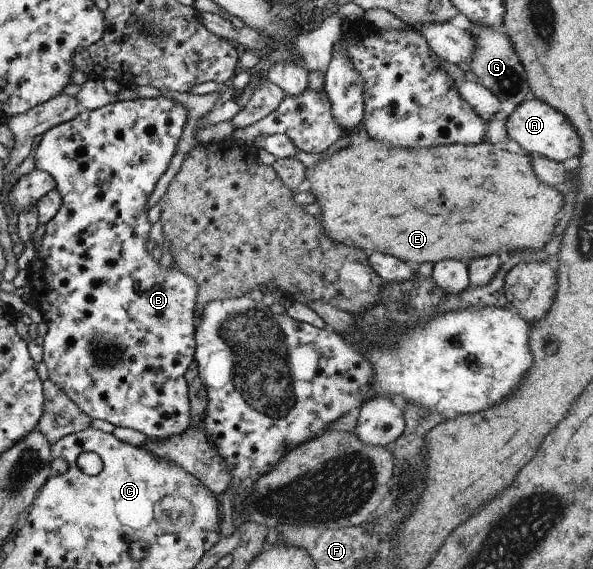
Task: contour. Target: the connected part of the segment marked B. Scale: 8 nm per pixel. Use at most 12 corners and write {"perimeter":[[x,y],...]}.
{"perimeter":[[79,112],[28,271],[41,362],[90,419],[186,431],[196,283],[148,253],[188,112]]}

